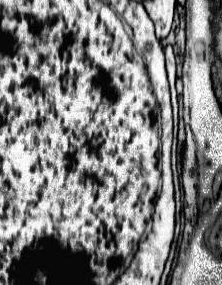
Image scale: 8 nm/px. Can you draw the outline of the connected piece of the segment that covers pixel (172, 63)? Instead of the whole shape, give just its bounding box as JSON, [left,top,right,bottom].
[164,45,176,85]

